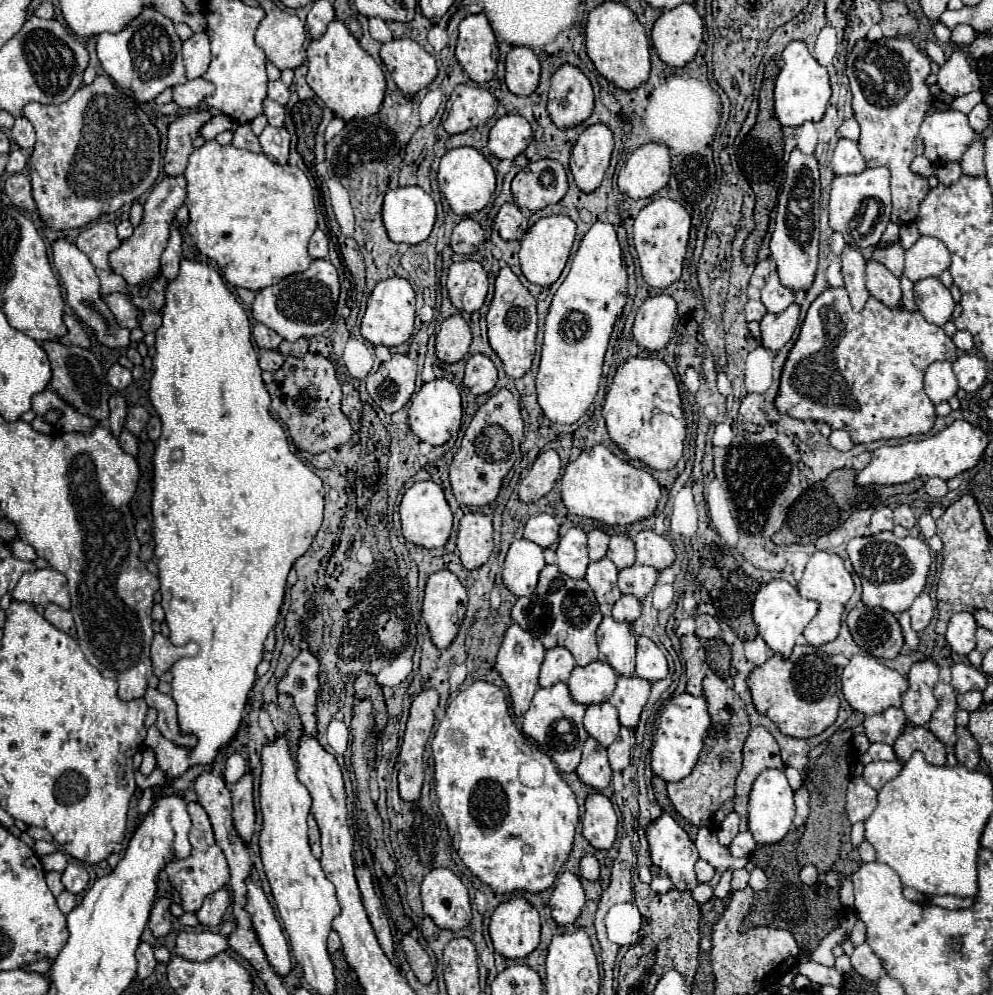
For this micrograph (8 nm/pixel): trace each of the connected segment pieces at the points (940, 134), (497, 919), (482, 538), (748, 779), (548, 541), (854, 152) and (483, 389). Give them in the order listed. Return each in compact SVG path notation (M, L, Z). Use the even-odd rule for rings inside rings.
M935 111L925 117L921 125L921 139L925 143L925 157L933 165L961 161L961 155L975 139L967 115L959 111Z
M525 899L505 901L491 915L489 935L497 953L507 959L525 959L539 945L539 913Z
M467 513L459 521L457 549L465 569L479 569L493 551L493 523L483 513Z
M753 727L743 747L743 769L739 771L735 791L735 811L741 817L741 831L747 831L747 801L751 785L763 769L785 769L785 765L773 735L765 727Z
M547 513L535 515L535 517L529 517L529 521L525 523L525 533L523 533L523 537L525 537L527 541L533 541L533 543L537 543L539 547L547 549L547 547L551 547L551 545L557 541L557 537L559 537L559 525L557 525L557 521L555 521L551 515L547 515Z
M841 139L833 151L831 167L835 175L857 175L865 169L865 161L857 149L857 143L851 139Z
M475 353L467 359L467 369L465 369L465 387L473 395L483 395L489 393L495 383L497 383L497 369L493 361L481 353Z

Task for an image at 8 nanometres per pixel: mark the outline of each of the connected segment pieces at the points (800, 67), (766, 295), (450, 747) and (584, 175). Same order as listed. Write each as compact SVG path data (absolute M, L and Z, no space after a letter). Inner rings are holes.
M791 41L783 51L783 61L785 65L775 81L775 117L783 127L797 127L805 121L821 121L831 97L827 69L813 59L803 41Z
M773 271L767 285L761 289L761 301L767 307L767 311L781 313L793 303L793 299L795 299L795 293L789 287L781 285L777 271Z
M475 681L469 689L461 691L447 707L447 715L445 719L439 723L437 731L435 731L435 737L433 737L433 743L431 743L431 749L433 749L433 759L435 759L435 791L437 791L437 797L439 797L439 811L447 823L447 829L451 833L451 839L453 839L453 847L455 851L459 853L461 861L465 863L465 867L477 877L481 879L485 885L489 885L495 893L513 893L513 891L529 891L529 893L541 893L549 887L553 887L555 883L555 877L559 875L563 863L567 861L569 853L571 853L571 847L573 847L573 837L575 837L575 829L579 825L579 805L575 801L575 793L571 791L571 787L561 779L555 763L541 751L533 749L533 745L523 737L523 733L515 727L509 711L507 711L507 701L505 701L505 695L499 687L491 685L491 683L485 683L485 681Z
M591 125L579 135L571 151L569 169L583 193L593 193L601 185L609 167L611 151L613 135L607 125Z

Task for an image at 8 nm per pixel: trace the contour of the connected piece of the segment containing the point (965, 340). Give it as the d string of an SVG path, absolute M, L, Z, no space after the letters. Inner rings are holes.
M957 331L957 333L953 335L953 343L955 343L957 349L961 349L961 351L973 349L973 339L971 339L971 333L969 333L969 331Z

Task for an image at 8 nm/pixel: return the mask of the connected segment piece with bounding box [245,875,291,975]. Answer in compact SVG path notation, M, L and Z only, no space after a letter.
M251 875L245 879L245 883L247 883L245 911L251 917L251 925L257 935L257 941L261 943L267 961L271 963L275 973L287 975L291 971L291 953L283 929L273 913L273 907L267 895L263 893L263 889L253 881Z

